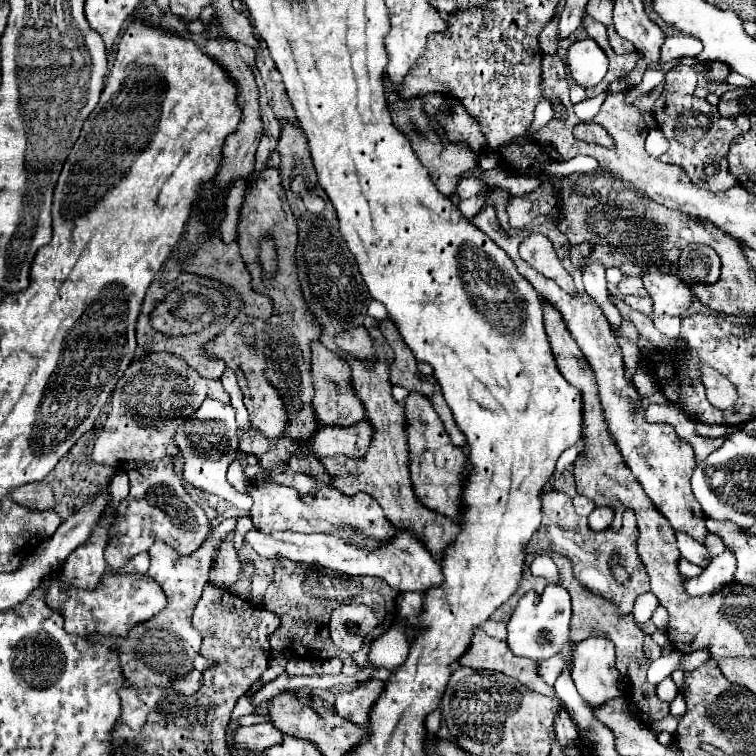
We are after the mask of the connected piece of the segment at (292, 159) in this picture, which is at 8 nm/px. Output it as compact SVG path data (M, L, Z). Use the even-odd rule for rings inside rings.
M279 120L279 124L281 124L281 136L277 142L277 152L281 158L279 172L283 176L283 184L289 184L295 174L301 174L309 184L317 186L305 132L297 124L291 124L287 120Z

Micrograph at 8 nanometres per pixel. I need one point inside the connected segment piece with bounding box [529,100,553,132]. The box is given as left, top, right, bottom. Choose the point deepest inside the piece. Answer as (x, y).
(542, 113)

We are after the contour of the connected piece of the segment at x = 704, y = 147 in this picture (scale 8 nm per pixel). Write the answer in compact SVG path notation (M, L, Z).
M679 64L671 68L665 76L663 94L655 100L653 106L657 126L671 144L669 150L661 156L661 160L667 164L681 166L697 186L707 188L711 192L719 192L739 184L739 180L727 168L727 150L735 136L749 130L749 116L747 114L737 114L731 118L721 116L715 106L693 94L697 88L697 80L699 74L689 64Z

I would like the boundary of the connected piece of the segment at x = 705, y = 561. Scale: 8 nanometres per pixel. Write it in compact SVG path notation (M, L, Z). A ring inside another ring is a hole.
M677 532L677 546L681 550L681 556L687 558L691 564L697 564L701 568L709 566L711 556L709 556L707 548L703 544L699 544L697 540L693 540L691 536L687 536L683 532Z

